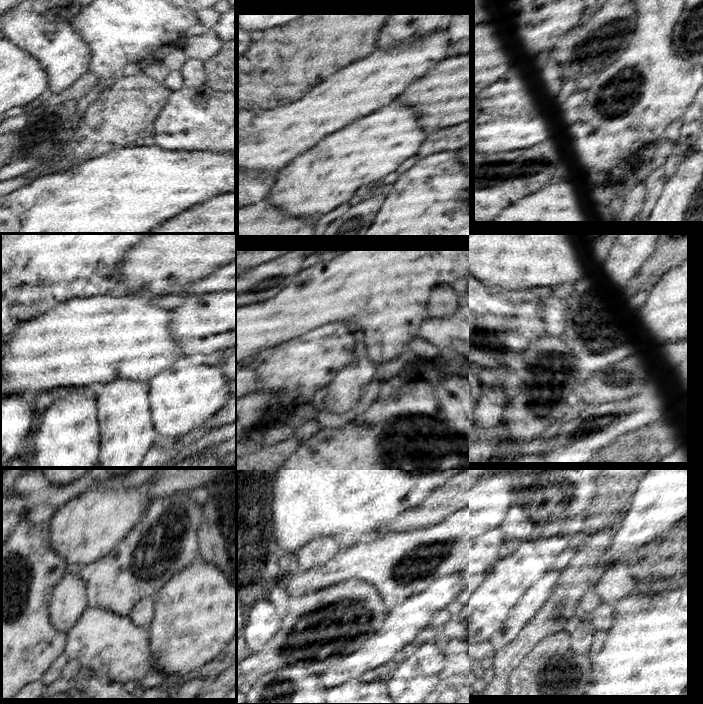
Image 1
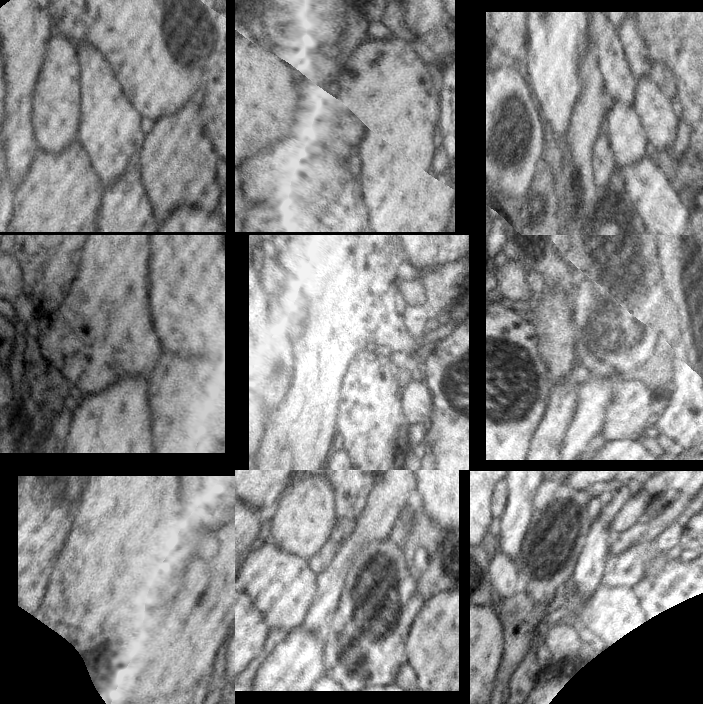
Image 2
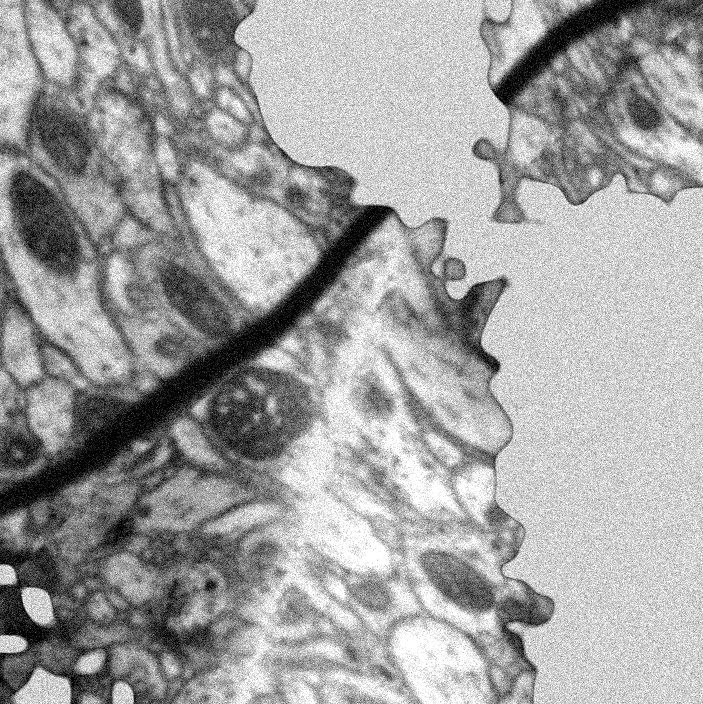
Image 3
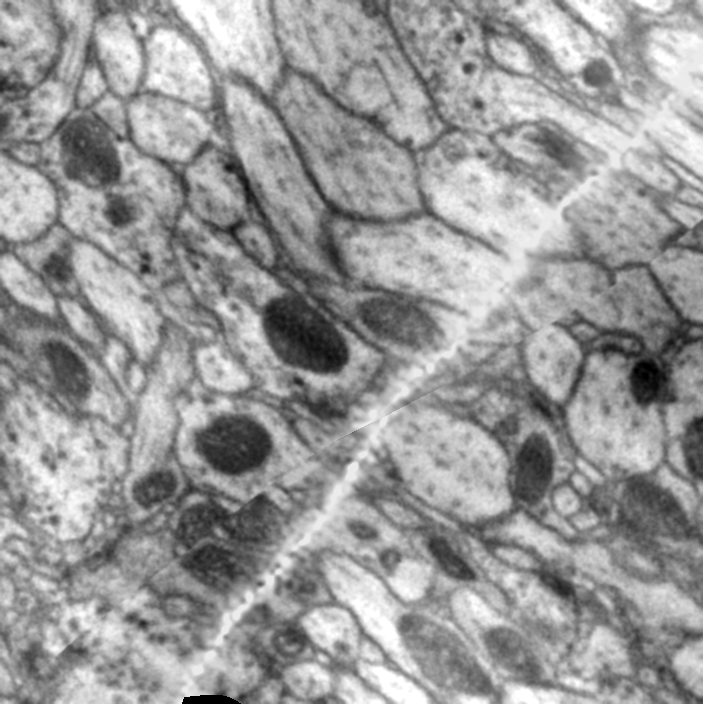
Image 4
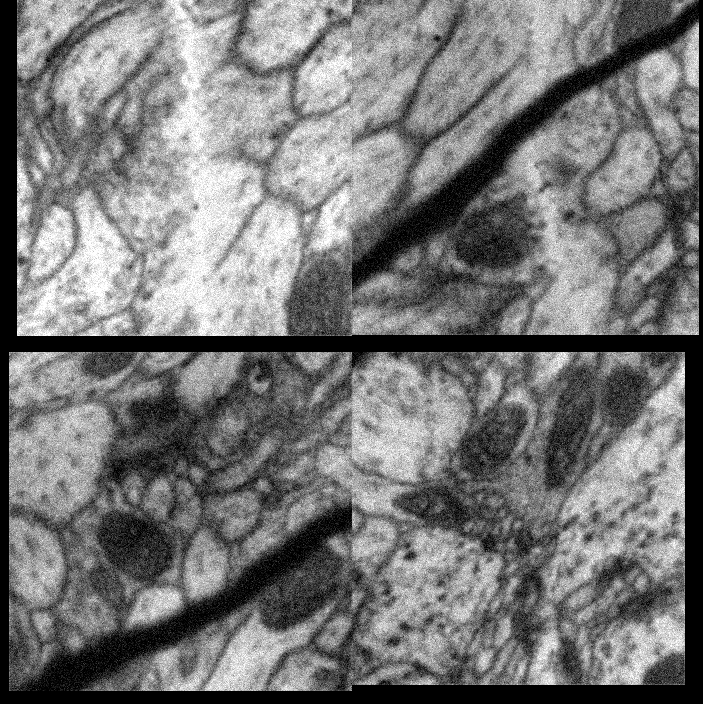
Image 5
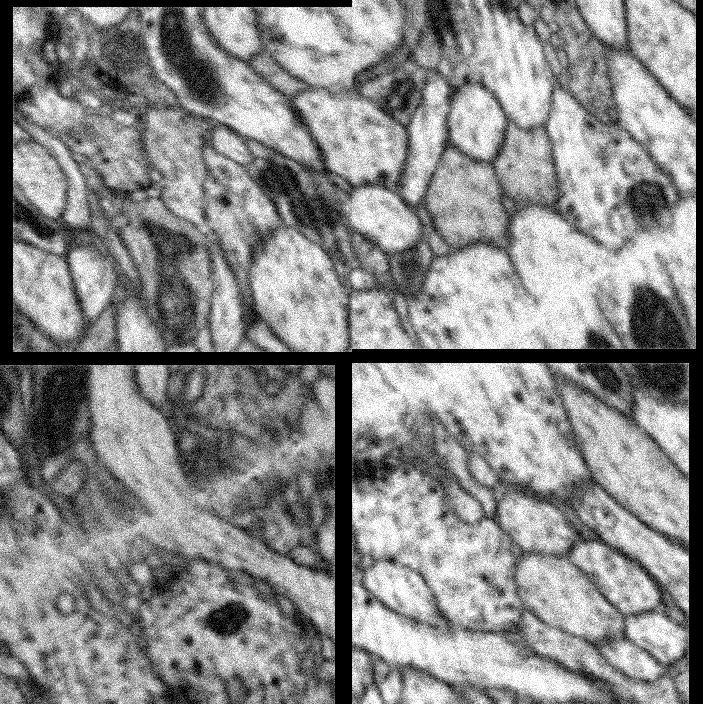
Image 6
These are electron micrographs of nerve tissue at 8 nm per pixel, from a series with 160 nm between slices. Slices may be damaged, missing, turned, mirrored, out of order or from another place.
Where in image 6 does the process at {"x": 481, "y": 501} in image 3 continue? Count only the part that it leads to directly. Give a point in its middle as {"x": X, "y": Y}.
{"x": 537, "y": 526}

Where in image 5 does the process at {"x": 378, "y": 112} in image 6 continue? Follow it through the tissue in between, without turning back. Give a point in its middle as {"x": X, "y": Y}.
{"x": 41, "y": 459}

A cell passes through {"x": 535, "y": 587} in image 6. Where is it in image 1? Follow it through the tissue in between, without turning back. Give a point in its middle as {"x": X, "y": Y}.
{"x": 126, "y": 428}

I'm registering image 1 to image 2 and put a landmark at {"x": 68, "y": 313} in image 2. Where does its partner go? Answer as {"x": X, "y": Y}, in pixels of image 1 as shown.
{"x": 216, "y": 107}

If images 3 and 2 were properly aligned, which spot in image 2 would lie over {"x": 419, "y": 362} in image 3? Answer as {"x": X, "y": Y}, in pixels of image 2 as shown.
{"x": 314, "y": 400}

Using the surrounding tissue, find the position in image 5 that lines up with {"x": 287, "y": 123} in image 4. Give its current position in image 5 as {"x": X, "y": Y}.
{"x": 477, "y": 93}

